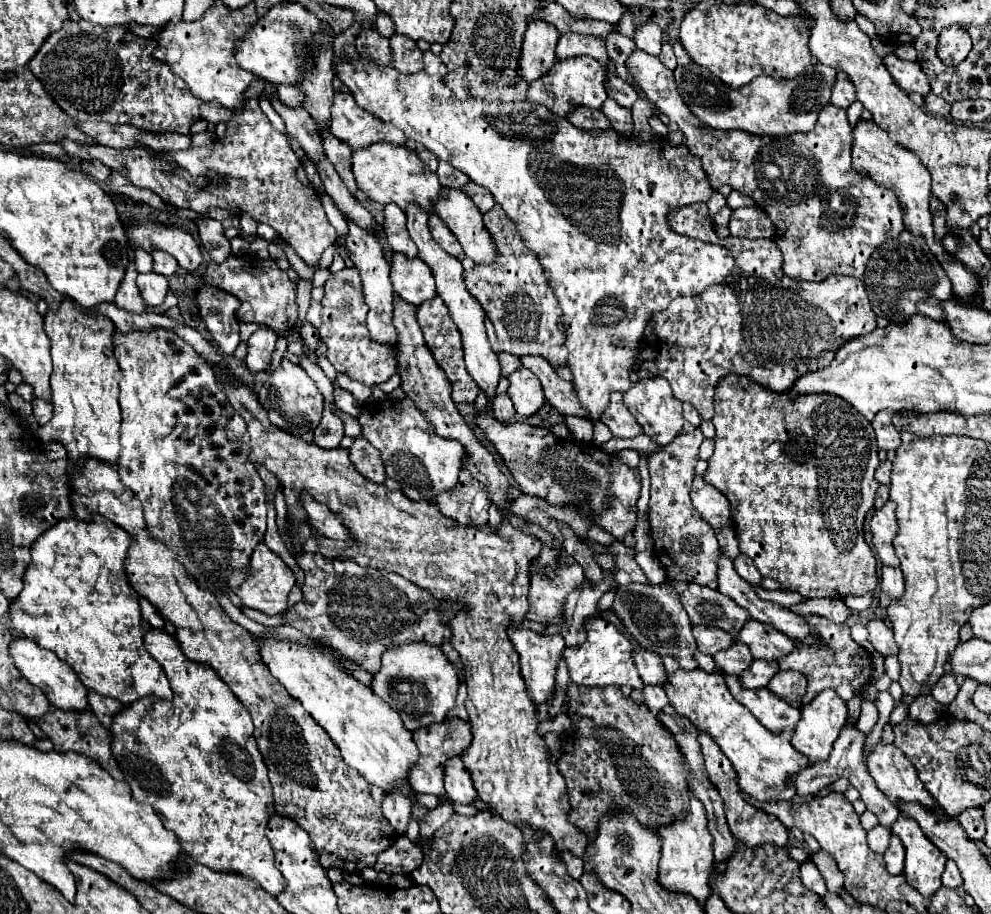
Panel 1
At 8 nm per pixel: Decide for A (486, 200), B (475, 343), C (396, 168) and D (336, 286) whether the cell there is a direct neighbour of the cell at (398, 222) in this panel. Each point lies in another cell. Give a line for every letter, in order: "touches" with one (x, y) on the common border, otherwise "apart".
A: apart
B: touches (409, 233)
C: touches (396, 205)
D: apart

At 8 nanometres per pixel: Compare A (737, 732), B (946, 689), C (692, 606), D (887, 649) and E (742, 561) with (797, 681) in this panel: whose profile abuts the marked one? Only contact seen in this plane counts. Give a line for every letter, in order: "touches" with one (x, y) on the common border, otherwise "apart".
A: apart
B: apart
C: apart
D: apart
E: apart

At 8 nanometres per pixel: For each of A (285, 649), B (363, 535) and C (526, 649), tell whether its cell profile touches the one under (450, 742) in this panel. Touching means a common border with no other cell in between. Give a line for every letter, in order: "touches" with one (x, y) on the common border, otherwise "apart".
A: touches (414, 764)
B: touches (472, 738)
C: apart

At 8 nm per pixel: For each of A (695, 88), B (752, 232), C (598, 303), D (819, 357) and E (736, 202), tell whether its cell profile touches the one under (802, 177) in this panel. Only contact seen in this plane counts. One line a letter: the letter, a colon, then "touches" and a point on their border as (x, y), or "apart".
A: touches (739, 130)
B: touches (768, 217)
C: touches (700, 163)
D: touches (807, 280)
E: touches (745, 194)

